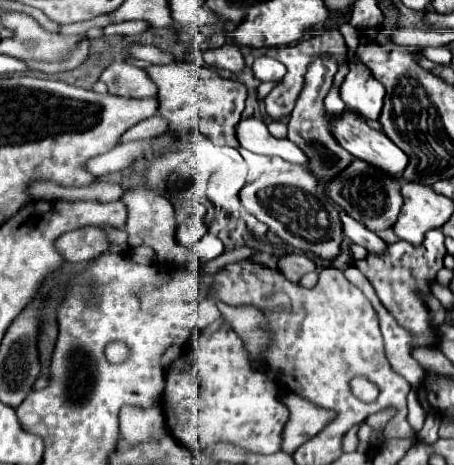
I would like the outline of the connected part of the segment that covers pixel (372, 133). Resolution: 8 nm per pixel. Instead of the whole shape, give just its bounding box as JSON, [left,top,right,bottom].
[333,112,407,180]

